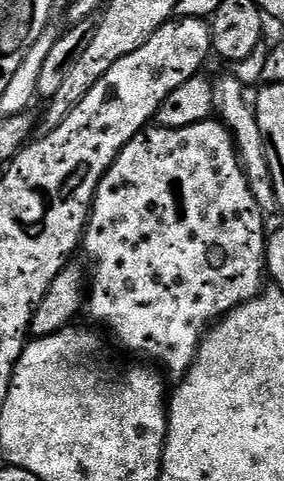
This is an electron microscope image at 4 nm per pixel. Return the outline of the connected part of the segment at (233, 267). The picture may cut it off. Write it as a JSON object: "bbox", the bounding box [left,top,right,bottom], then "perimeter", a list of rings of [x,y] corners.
{"bbox":[81,118,268,374],"perimeter":[[[211,118],[183,128],[161,126],[143,128],[127,142],[122,153],[116,158],[116,162],[112,162],[109,170],[102,175],[94,195],[94,205],[90,208],[90,221],[86,223],[86,235],[82,237],[81,251],[83,253],[86,251],[87,258],[94,263],[94,276],[92,272],[92,283],[88,288],[88,312],[90,308],[91,318],[107,324],[111,334],[128,351],[139,352],[142,355],[139,357],[161,366],[167,373],[168,371],[178,372],[177,374],[189,372],[194,365],[198,347],[202,345],[203,338],[215,323],[232,310],[236,310],[241,304],[255,300],[264,290],[268,280],[266,271],[268,227],[266,228],[265,219],[267,220],[267,217],[250,189],[246,169],[242,166],[234,136],[221,119]]]}

